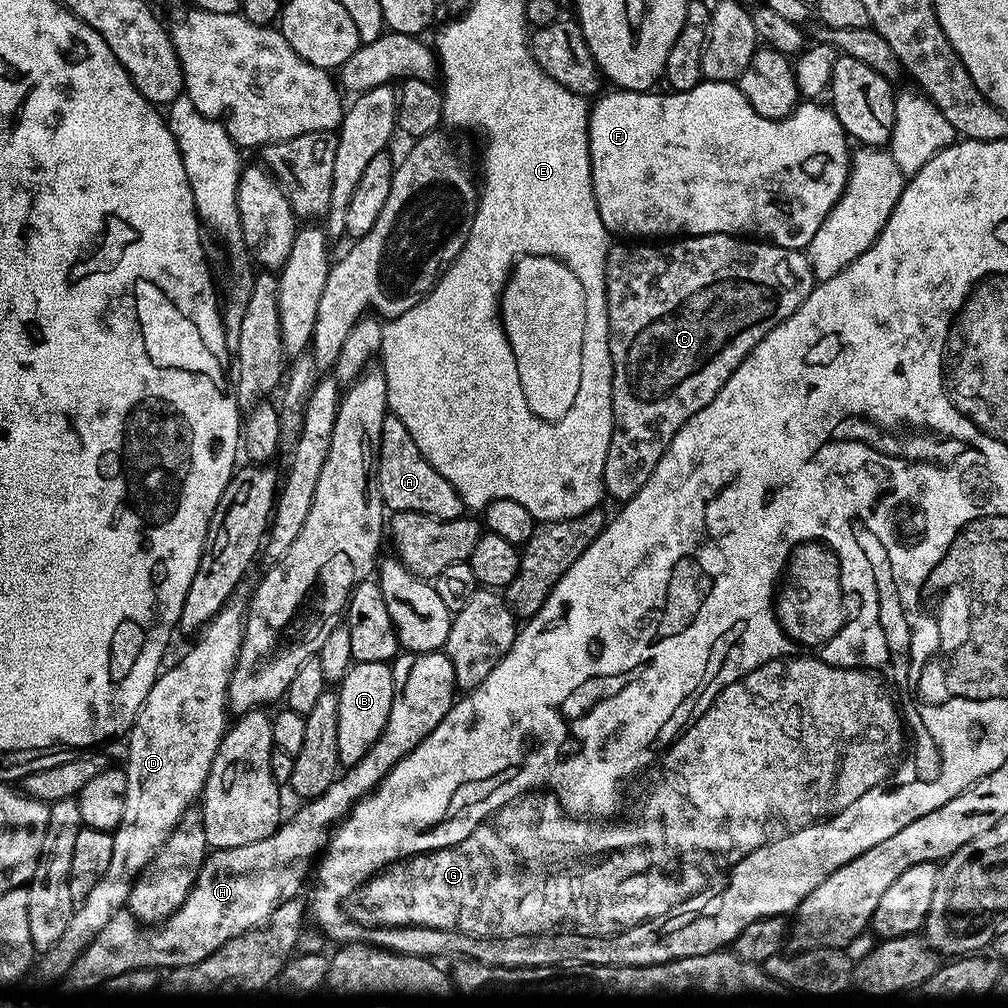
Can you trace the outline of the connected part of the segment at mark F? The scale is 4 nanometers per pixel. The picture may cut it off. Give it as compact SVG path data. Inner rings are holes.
M703 79L698 86L694 86L688 92L656 91L612 90L609 96L601 95L595 101L597 104L591 105L588 114L588 153L592 167L592 189L598 214L602 218L606 231L615 235L617 232L620 238L683 238L721 232L727 236L755 238L783 248L807 249L810 238L818 234L818 226L822 226L826 214L830 214L840 195L844 193L848 181L850 137L838 122L831 107L824 105L823 108L818 104L820 102L800 102L789 116L784 116L781 120L771 120L759 116L754 106L750 106L750 102L744 97L744 91L727 80Z

